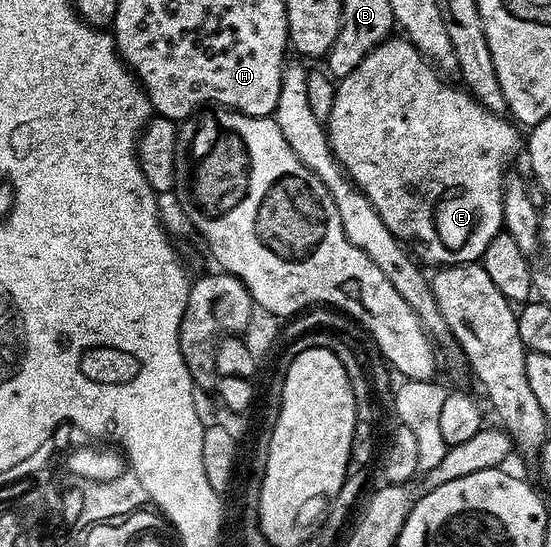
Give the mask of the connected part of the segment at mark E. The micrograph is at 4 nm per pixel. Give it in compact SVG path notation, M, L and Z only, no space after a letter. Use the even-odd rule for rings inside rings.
M396 35L391 39L375 45L370 52L350 71L350 75L339 78L336 94L334 95L334 107L330 109L330 115L326 122L328 142L332 148L332 154L336 156L336 162L348 177L363 191L366 199L378 211L382 223L399 241L425 266L443 267L445 265L467 265L481 260L490 247L490 239L498 235L504 228L503 223L503 183L507 166L516 153L516 148L521 148L522 137L516 134L517 126L507 116L499 113L492 113L486 106L480 104L467 89L451 85L450 80L445 79L438 72L436 65L428 60L403 36Z

